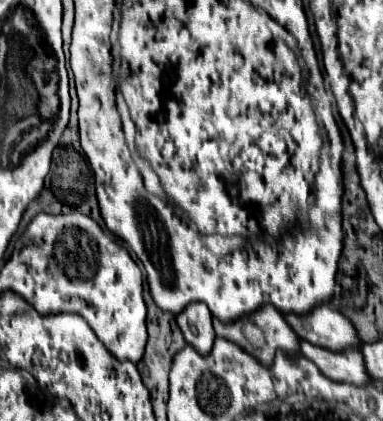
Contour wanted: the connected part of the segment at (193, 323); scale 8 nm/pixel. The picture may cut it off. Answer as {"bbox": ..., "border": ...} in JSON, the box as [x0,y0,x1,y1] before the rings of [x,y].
{"bbox":[177,303,215,355],"border":[[[191,303],[185,313],[177,317],[177,325],[181,327],[187,343],[201,355],[209,355],[213,349],[215,333],[213,333],[213,315],[205,303]]]}

